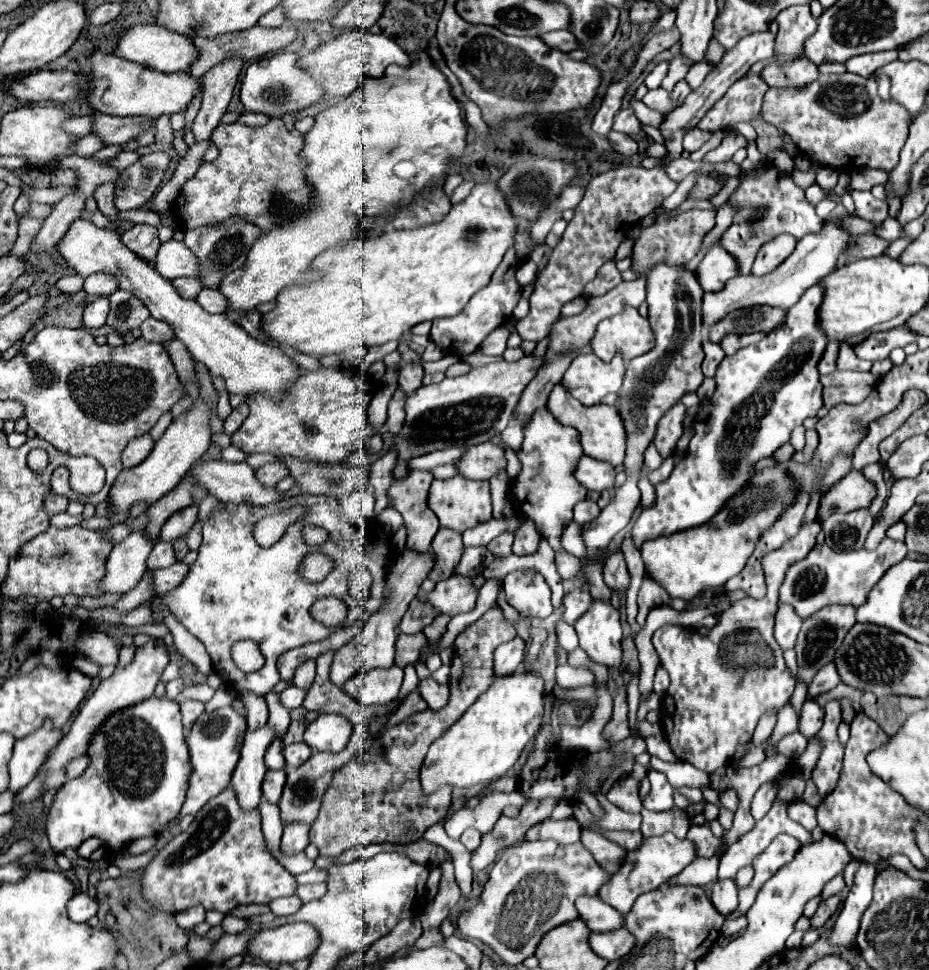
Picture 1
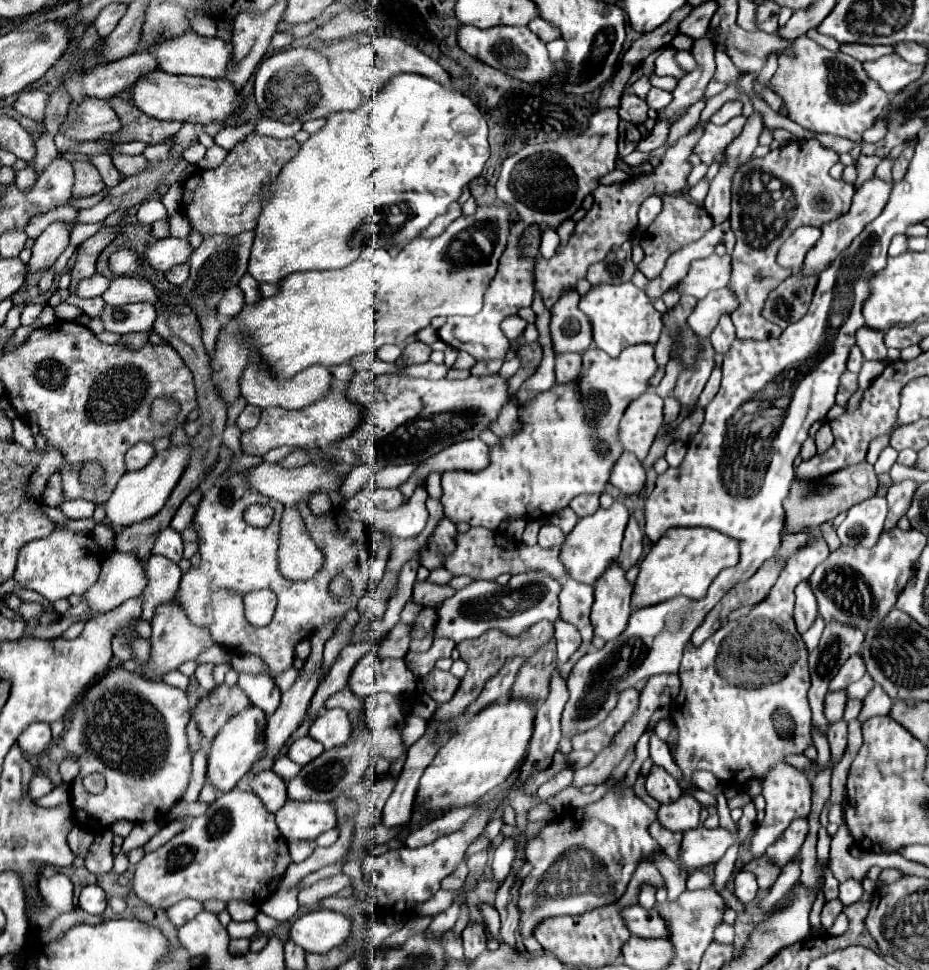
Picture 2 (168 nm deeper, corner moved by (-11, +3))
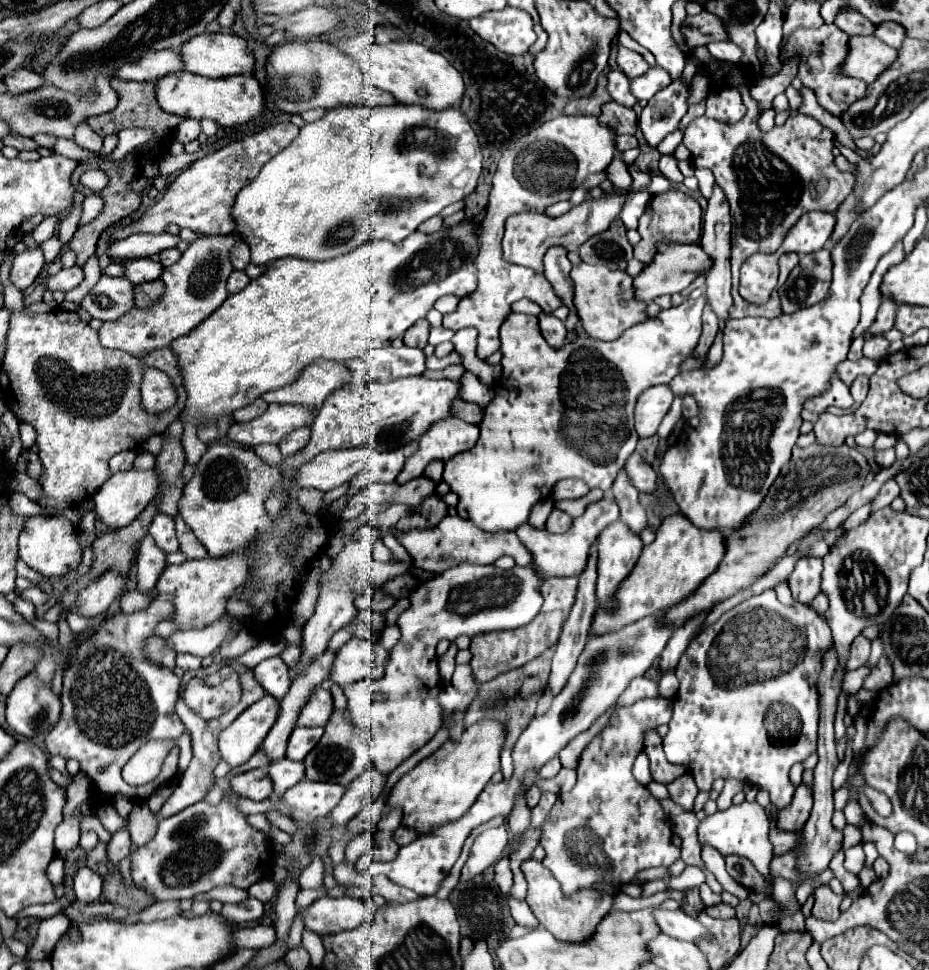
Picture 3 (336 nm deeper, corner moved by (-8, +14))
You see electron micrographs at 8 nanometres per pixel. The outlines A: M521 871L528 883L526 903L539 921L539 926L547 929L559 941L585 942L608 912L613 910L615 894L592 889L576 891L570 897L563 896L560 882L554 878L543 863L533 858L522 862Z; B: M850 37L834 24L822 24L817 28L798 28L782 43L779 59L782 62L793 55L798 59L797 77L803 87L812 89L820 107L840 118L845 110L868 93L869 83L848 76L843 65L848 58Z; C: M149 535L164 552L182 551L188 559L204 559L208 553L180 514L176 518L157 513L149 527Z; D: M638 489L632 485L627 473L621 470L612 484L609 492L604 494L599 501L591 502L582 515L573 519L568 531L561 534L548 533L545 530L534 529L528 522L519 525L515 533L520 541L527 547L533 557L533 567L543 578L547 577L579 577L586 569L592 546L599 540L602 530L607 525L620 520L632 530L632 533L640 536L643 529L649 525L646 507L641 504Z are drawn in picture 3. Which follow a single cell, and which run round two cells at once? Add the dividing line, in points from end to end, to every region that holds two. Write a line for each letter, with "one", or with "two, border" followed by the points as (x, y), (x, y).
A: one
B: one
C: two, border (175, 518), (174, 530), (179, 549)
D: two, border (611, 491), (618, 505), (619, 519)

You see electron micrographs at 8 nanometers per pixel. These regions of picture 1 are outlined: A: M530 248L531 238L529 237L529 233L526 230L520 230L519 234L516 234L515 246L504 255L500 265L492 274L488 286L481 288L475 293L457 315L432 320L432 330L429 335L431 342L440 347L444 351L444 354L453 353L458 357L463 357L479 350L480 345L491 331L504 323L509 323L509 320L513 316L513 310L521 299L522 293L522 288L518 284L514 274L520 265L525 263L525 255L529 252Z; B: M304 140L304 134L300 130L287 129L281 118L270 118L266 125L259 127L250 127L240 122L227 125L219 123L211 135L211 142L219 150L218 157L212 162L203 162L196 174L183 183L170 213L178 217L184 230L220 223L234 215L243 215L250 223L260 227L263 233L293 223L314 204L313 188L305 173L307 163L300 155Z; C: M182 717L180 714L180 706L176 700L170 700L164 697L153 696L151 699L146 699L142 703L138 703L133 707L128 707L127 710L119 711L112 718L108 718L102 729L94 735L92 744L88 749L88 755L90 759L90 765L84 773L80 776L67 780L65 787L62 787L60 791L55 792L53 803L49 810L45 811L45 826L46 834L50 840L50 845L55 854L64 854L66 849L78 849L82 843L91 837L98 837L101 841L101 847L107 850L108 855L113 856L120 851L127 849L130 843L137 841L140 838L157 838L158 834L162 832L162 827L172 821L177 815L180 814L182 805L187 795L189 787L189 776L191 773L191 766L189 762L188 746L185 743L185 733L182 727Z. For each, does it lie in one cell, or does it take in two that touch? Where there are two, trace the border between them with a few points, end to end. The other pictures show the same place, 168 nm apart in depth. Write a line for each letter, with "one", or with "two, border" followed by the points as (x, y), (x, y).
A: one
B: one
C: one

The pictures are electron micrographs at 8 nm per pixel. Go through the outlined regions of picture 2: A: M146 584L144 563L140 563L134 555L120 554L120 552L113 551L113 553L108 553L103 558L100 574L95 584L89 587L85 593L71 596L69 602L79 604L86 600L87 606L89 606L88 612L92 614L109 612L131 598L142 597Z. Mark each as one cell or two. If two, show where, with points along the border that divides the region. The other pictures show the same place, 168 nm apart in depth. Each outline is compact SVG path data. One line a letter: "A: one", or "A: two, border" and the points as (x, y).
A: one

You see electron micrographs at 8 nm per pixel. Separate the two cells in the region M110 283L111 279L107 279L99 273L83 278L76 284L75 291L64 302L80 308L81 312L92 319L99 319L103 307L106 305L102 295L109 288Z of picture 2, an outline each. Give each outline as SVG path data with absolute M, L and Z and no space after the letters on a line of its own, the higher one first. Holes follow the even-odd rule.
M96 273L94 276L81 279L80 282L76 284L74 294L82 299L91 299L96 296L102 296L107 288L109 288L110 283L111 279L107 279L105 276Z
M72 292L64 302L74 305L78 309L80 308L81 312L92 319L101 318L101 312L103 311L103 307L106 305L106 302L103 300L102 296L96 296L95 298L91 299L82 299L77 297L74 292Z

